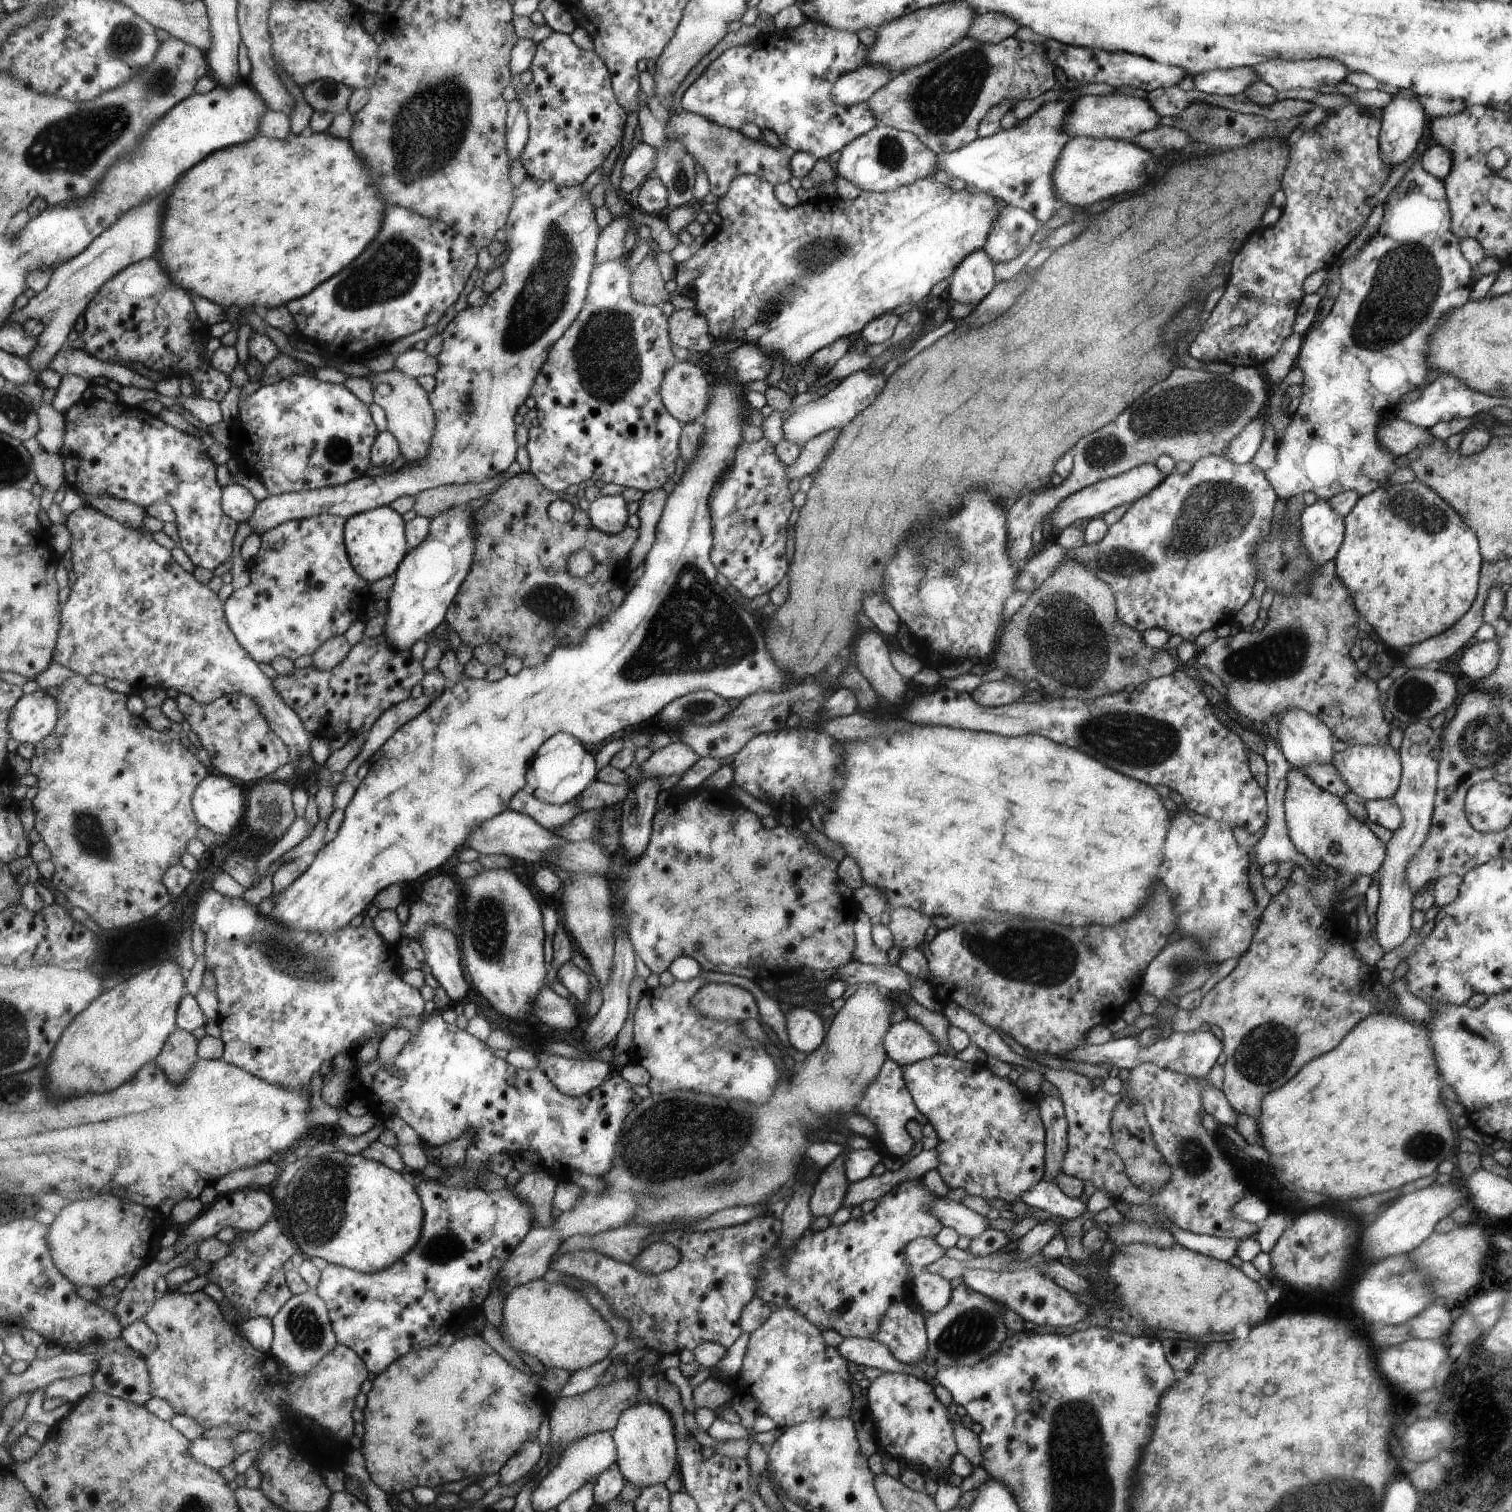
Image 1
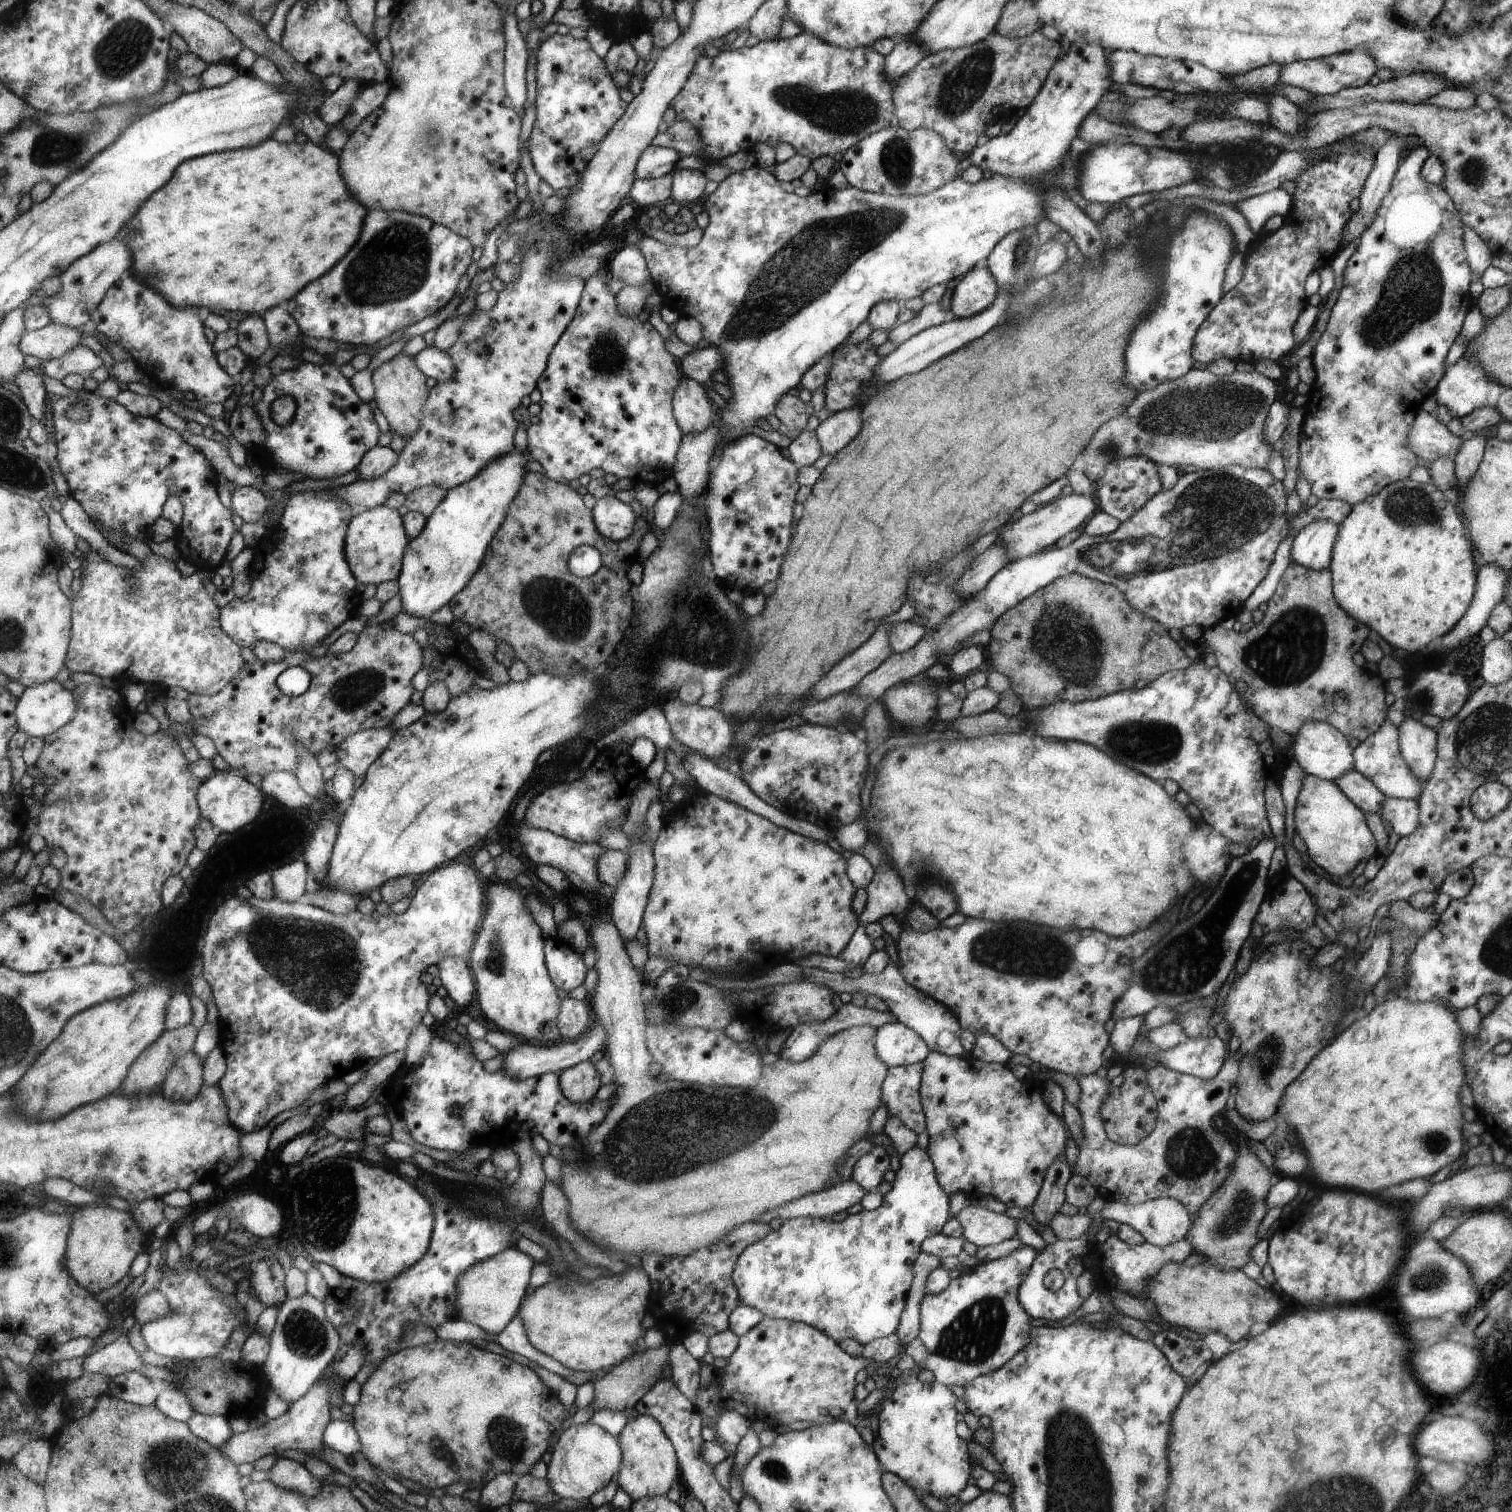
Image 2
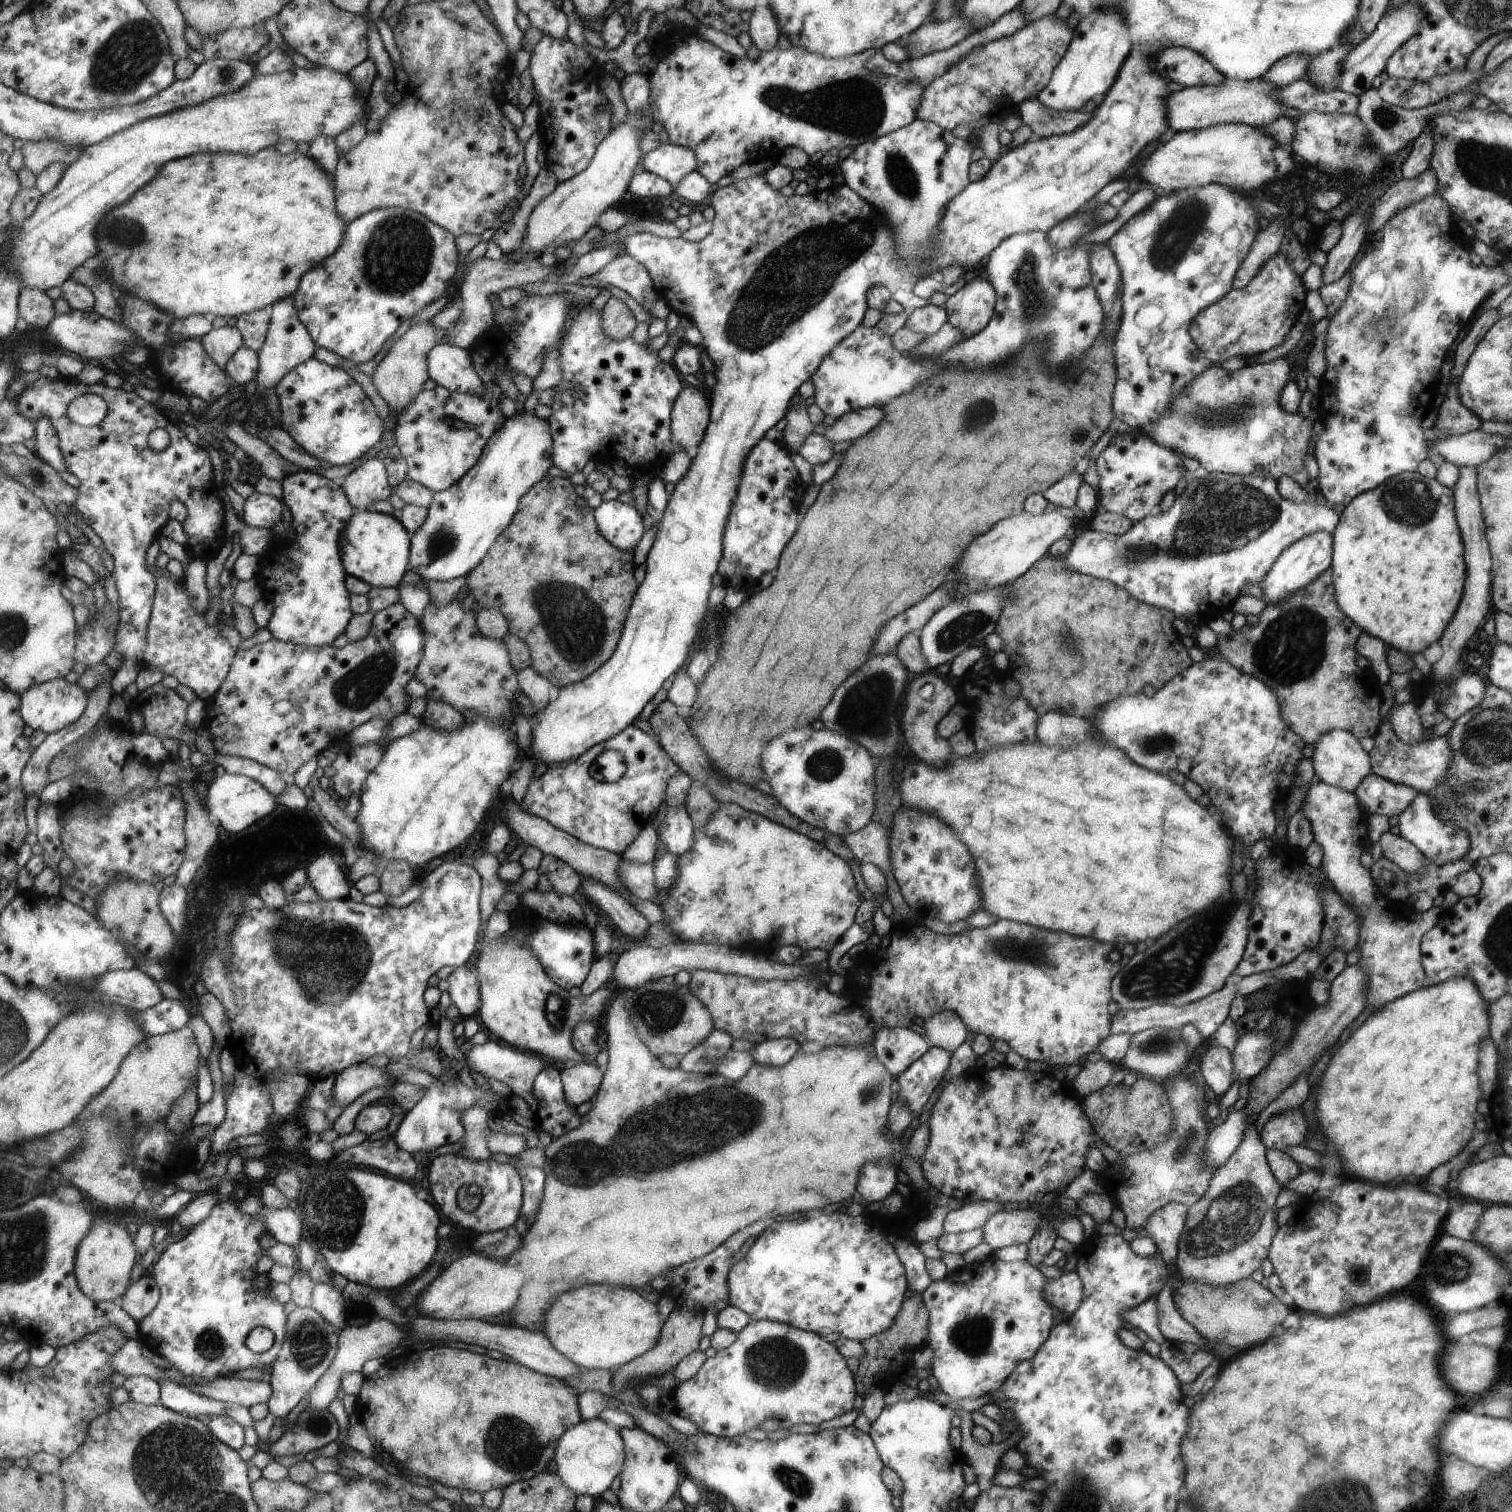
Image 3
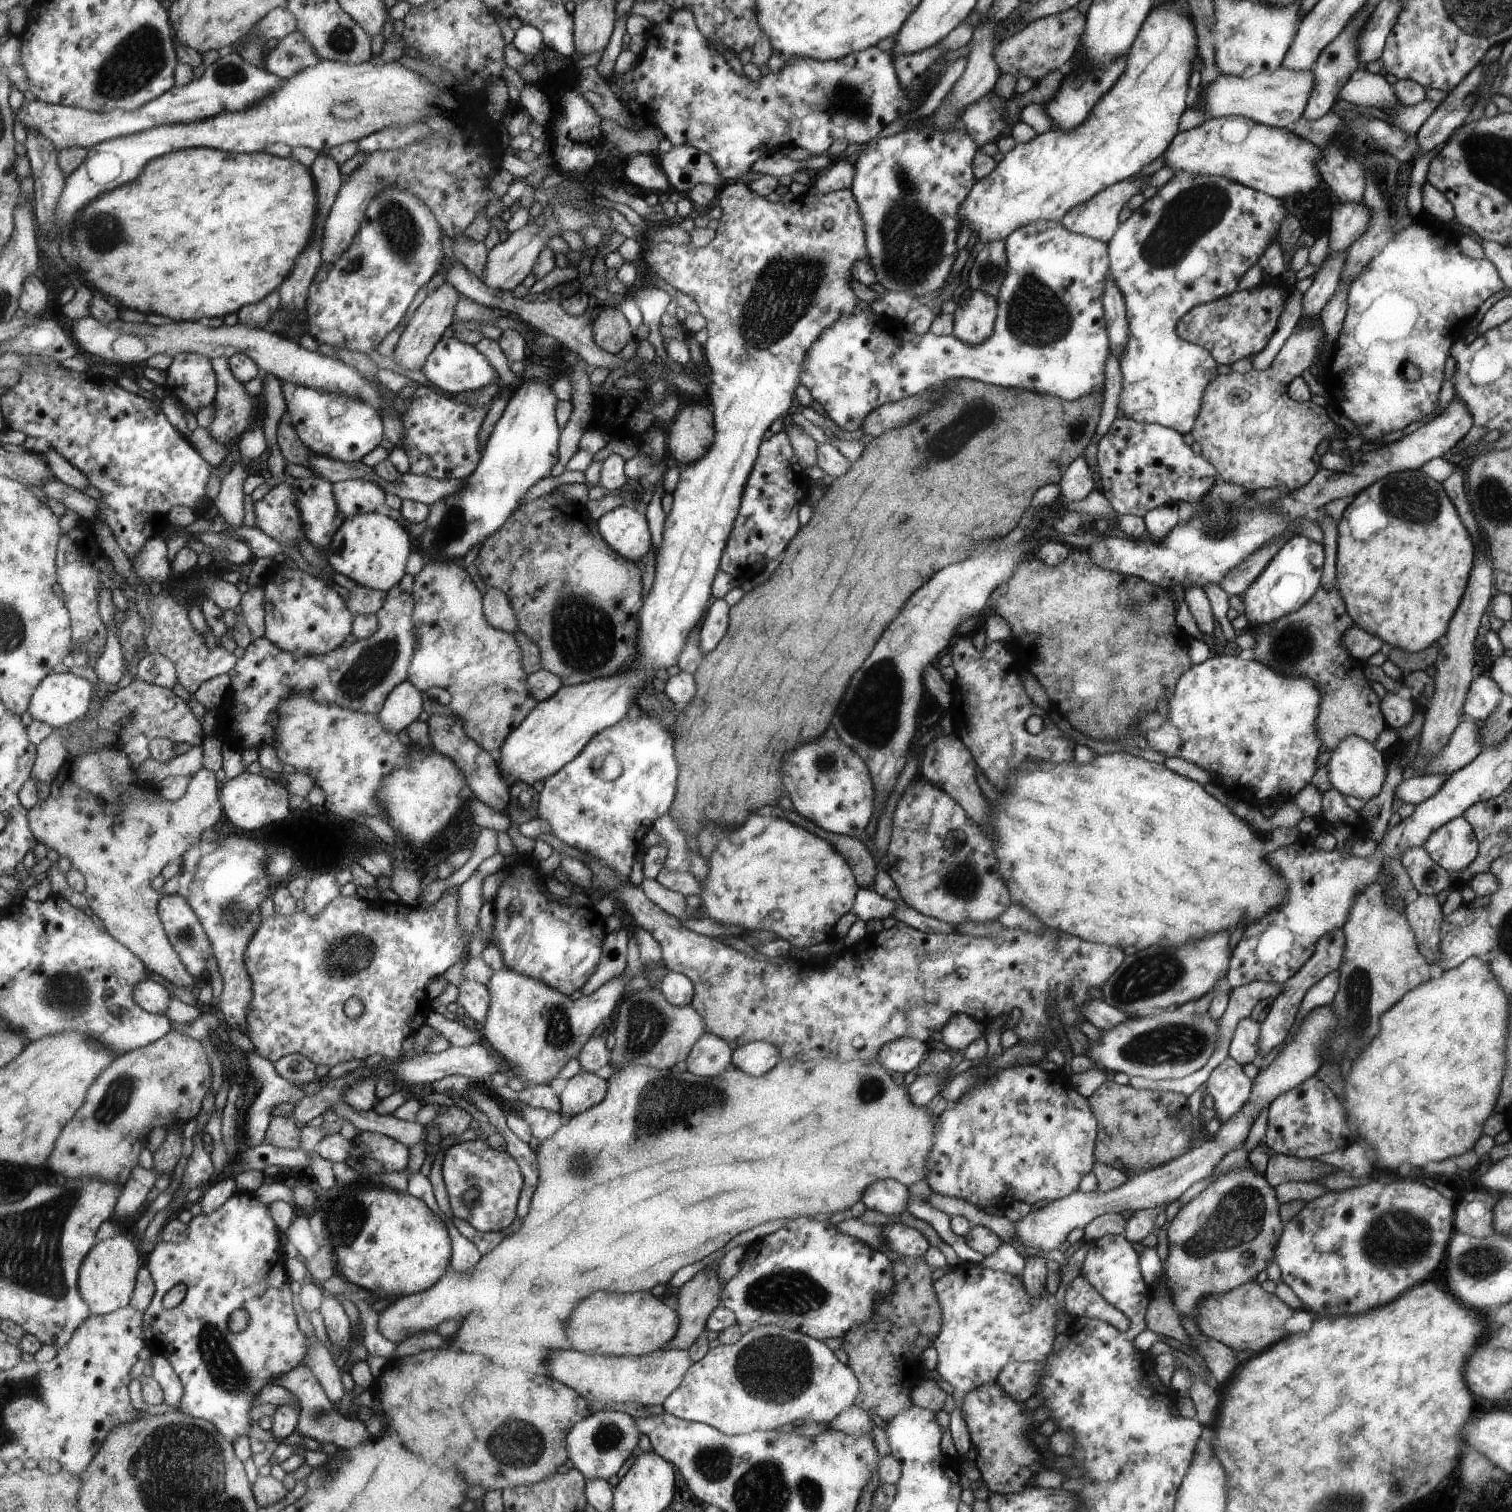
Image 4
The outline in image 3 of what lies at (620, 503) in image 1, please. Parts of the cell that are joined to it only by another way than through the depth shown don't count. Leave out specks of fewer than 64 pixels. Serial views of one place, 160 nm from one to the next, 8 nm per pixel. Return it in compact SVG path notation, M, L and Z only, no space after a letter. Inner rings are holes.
M612 499L601 502L595 512L598 527L611 544L626 551L635 551L646 533L642 512L635 504Z

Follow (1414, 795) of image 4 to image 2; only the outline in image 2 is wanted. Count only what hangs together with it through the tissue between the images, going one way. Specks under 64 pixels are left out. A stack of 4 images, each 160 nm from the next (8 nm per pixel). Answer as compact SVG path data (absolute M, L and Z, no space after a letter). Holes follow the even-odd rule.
M1351 770L1333 781L1345 796L1364 813L1379 814L1383 801L1387 798L1360 772Z

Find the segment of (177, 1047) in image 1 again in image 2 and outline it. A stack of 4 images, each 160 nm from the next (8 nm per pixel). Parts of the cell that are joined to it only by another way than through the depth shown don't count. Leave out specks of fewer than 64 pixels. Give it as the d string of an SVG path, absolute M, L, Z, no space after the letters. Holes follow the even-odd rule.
M193 1050L176 1060L162 1092L169 1100L190 1103L200 1095L203 1085L204 1062Z

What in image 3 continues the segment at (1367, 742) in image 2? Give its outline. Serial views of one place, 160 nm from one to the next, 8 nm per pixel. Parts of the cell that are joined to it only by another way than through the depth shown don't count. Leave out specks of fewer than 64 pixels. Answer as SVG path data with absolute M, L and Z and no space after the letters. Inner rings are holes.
M1381 721L1373 736L1375 746L1370 750L1369 756L1373 774L1385 780L1414 788L1418 794L1434 789L1445 778L1447 769L1452 761L1452 750L1448 745L1447 735L1423 739L1414 745L1405 744L1391 730L1390 721Z

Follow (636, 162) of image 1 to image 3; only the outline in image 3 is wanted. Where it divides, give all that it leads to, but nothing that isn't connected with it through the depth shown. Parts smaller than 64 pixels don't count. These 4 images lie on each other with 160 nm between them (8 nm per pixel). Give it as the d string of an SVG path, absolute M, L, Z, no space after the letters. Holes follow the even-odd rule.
M670 142L644 155L640 170L658 174L677 186L685 176L697 171L699 165L692 148Z

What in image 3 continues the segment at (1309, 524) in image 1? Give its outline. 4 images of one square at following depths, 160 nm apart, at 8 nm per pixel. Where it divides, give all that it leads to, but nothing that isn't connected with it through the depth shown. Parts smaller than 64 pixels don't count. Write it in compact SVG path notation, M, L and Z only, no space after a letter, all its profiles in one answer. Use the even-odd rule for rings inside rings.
M1317 531L1301 537L1294 543L1288 544L1280 552L1280 558L1272 564L1262 582L1262 601L1268 604L1279 603L1300 588L1305 587L1317 578L1321 572L1328 570L1332 560L1332 536L1325 531Z

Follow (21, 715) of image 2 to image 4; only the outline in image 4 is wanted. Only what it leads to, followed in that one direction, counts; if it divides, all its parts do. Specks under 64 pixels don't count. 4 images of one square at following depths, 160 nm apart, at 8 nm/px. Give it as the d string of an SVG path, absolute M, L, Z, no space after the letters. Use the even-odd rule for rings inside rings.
M73 672L51 673L33 693L28 708L29 714L35 721L46 722L53 728L61 728L85 717L95 699L95 686L91 680L77 676Z

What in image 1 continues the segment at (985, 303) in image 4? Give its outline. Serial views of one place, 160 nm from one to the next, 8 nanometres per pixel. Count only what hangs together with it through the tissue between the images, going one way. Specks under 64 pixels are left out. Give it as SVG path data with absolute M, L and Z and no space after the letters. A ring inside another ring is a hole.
M982 248L965 256L949 276L945 298L951 303L975 306L987 298L993 288L993 263Z

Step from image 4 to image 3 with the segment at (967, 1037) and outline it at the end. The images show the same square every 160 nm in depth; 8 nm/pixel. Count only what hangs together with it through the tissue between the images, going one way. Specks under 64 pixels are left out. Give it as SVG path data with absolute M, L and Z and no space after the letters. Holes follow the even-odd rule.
M937 1011L921 1025L924 1037L933 1047L939 1047L952 1053L966 1038L966 1028L957 1013Z

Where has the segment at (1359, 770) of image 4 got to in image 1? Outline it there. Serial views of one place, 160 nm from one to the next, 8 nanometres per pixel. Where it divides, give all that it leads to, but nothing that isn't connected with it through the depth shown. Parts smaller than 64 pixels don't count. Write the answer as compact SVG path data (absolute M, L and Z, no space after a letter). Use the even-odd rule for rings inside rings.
M1292 708L1277 719L1279 737L1277 746L1291 766L1299 768L1308 764L1326 765L1332 760L1334 751L1331 746L1336 741L1336 737L1328 725L1319 720L1318 716L1298 708Z

